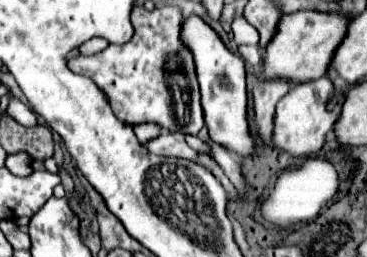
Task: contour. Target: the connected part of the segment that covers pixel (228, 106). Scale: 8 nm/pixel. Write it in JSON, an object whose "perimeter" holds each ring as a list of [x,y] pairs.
{"perimeter":[[[187,17],[183,25],[181,39],[193,51],[197,77],[201,85],[201,107],[205,115],[205,125],[209,129],[209,139],[227,151],[239,157],[255,157],[257,143],[251,137],[249,123],[247,123],[247,91],[245,91],[245,63],[239,55],[231,53],[219,35],[201,19],[201,17]]]}

